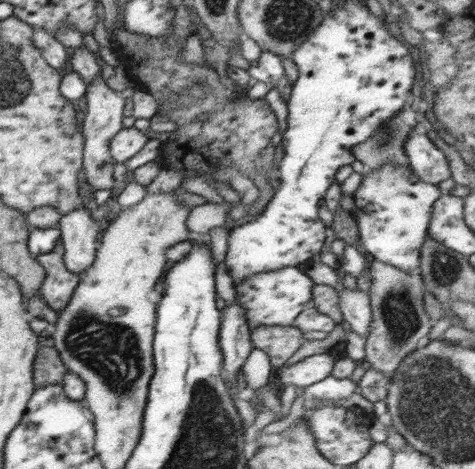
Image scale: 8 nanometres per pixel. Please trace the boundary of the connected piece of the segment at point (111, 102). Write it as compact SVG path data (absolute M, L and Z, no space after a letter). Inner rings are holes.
M100 71L99 76L97 76L86 88L85 101L87 101L87 110L85 111L85 119L81 127L82 134L84 135L84 158L82 167L85 172L85 179L95 190L113 189L117 191L120 185L115 182L113 177L113 165L115 161L110 152L110 141L120 129L123 129L121 121L123 121L126 115L125 98L122 97L121 92L116 92L107 85Z

